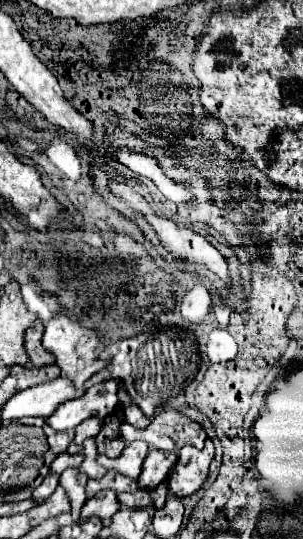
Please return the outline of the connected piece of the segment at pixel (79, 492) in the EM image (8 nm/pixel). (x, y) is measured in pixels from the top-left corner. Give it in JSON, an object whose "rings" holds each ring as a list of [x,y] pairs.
{"rings":[[[66,469],[60,477],[60,485],[66,489],[66,493],[70,497],[70,503],[72,503],[74,521],[80,519],[80,509],[86,501],[86,493],[84,493],[86,481],[88,481],[88,477],[84,473],[80,473],[78,469]]]}

